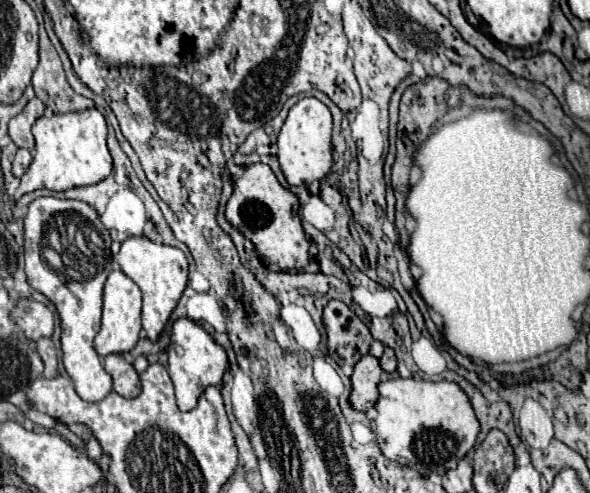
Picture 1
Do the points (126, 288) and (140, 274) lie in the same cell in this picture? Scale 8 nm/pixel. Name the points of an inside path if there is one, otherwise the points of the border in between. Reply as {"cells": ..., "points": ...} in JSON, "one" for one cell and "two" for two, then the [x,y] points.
{"cells":"two","points":[[116,266],[121,268],[140,288],[143,297],[141,308],[143,334]]}

